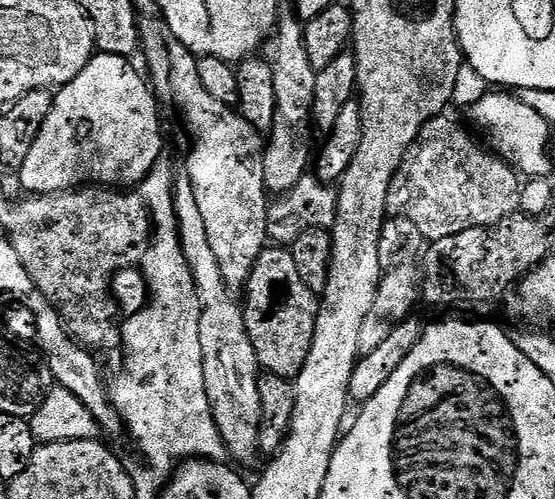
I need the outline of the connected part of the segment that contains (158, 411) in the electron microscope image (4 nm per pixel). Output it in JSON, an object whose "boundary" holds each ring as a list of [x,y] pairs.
{"boundary":[[[163,156],[152,164],[152,172],[140,183],[140,193],[150,209],[150,247],[144,252],[140,269],[150,283],[150,301],[140,312],[129,315],[121,323],[121,345],[126,346],[126,374],[118,374],[109,383],[110,402],[122,418],[125,433],[138,441],[138,450],[150,461],[154,470],[170,472],[191,458],[222,460],[227,457],[226,445],[216,428],[214,413],[204,388],[204,352],[200,352],[200,296],[192,268],[184,256],[178,231],[178,216],[174,203],[174,162]]]}

